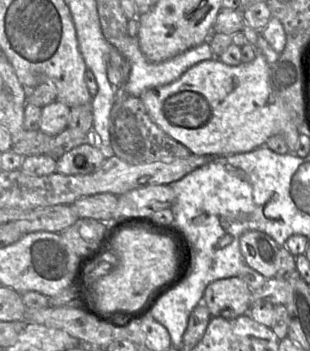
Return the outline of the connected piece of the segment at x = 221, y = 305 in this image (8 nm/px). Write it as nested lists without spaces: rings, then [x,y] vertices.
[[[239,276],[221,278],[211,282],[205,289],[203,303],[211,316],[233,319],[248,313],[251,304],[252,289]]]

